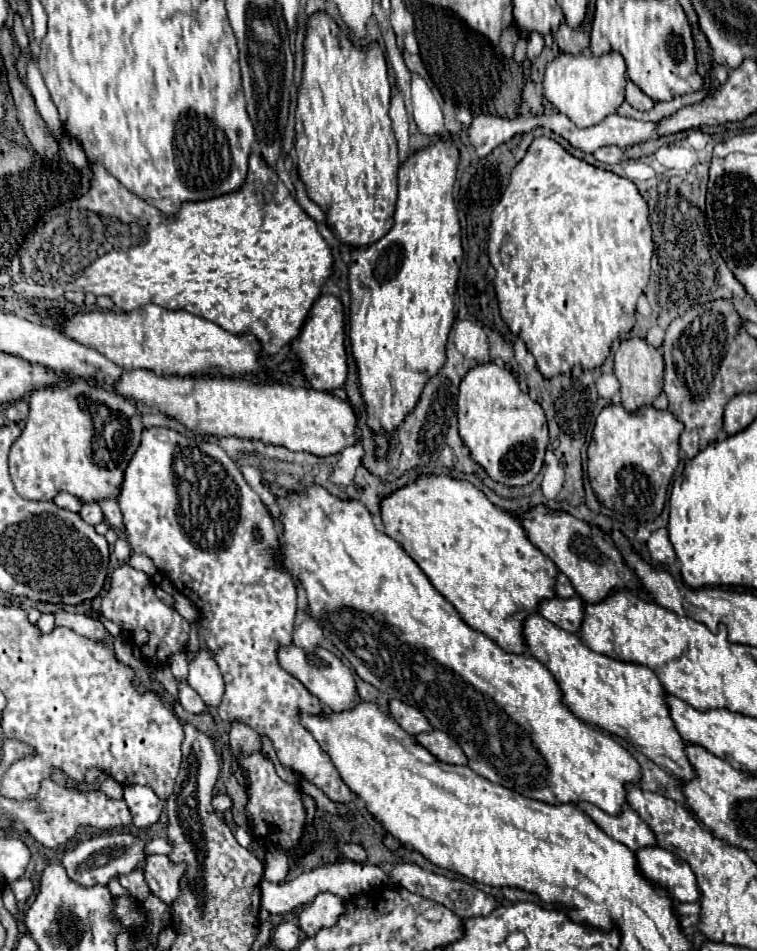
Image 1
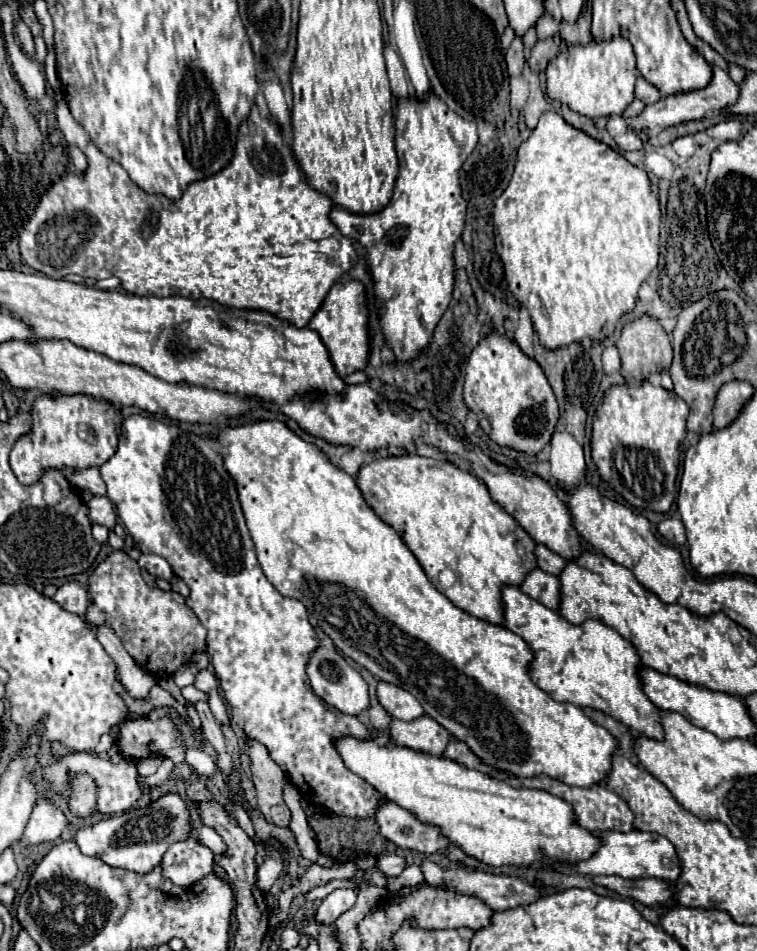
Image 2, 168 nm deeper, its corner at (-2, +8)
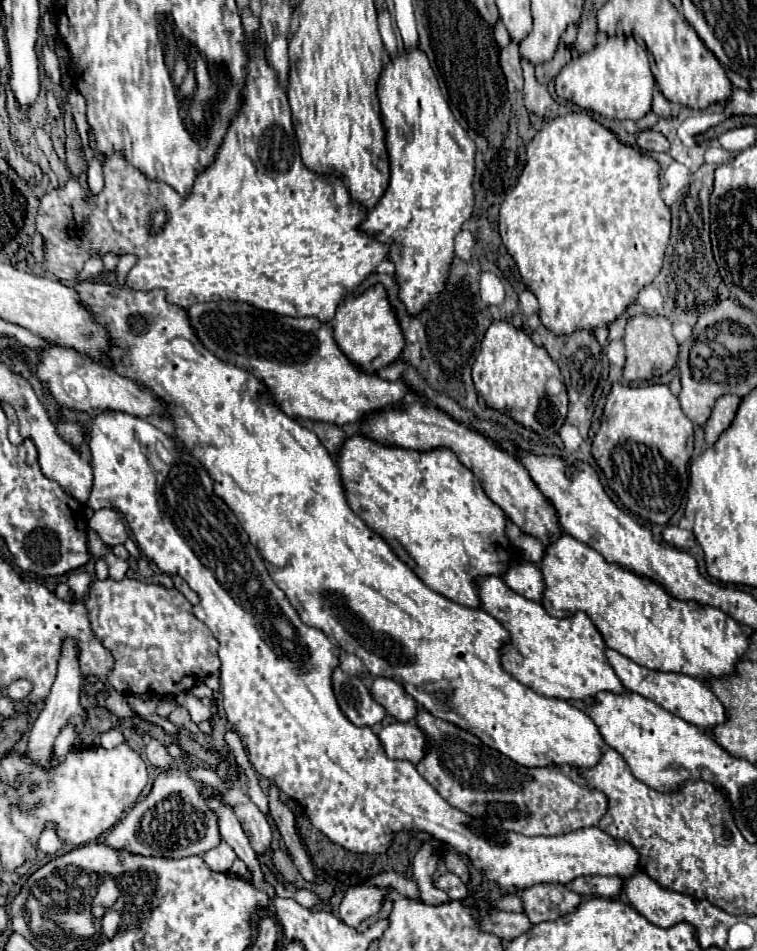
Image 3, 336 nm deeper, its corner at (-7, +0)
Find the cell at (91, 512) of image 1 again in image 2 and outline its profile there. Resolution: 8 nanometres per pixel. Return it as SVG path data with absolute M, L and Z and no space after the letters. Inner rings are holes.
M94 496L94 498L88 500L86 504L88 504L88 508L90 508L90 520L92 520L94 524L104 524L104 526L108 526L110 530L114 528L114 524L116 524L116 512L114 512L114 506L112 506L112 502L110 502L108 498L104 498L104 496Z

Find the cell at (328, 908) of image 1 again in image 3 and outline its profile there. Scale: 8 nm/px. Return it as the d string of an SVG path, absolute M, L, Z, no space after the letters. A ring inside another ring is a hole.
M359 886L355 890L347 890L345 898L339 908L339 916L347 926L357 928L365 918L377 914L393 888L379 888L379 886Z

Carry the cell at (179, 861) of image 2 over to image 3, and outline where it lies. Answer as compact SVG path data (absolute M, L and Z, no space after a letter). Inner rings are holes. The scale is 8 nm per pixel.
M221 842L217 848L213 848L213 852L205 852L203 854L203 860L215 872L229 872L229 868L231 868L235 858L237 858L237 854L233 852L233 848L227 842Z

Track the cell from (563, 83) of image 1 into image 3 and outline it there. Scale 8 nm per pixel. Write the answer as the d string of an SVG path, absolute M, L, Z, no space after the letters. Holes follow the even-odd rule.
M611 36L599 42L593 48L593 52L573 58L559 72L555 88L561 98L575 102L583 110L591 110L605 118L617 118L617 120L627 118L637 122L651 110L651 100L653 92L657 90L657 84L651 74L647 50L639 46L633 38L627 42L625 38Z

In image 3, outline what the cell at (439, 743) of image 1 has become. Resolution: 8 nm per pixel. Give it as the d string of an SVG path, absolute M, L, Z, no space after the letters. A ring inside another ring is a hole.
M393 722L377 734L385 754L393 760L409 760L417 764L425 756L425 734L415 722Z

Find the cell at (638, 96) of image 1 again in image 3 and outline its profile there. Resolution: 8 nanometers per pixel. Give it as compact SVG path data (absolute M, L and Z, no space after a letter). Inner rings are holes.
M657 90L655 96L653 96L653 112L659 116L659 118L671 118L673 116L673 108L671 108L671 102Z

